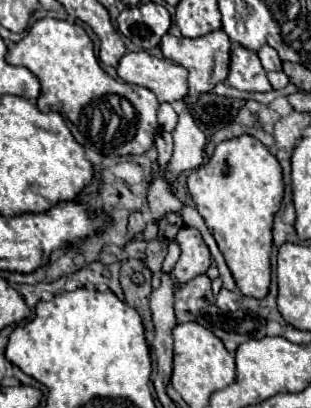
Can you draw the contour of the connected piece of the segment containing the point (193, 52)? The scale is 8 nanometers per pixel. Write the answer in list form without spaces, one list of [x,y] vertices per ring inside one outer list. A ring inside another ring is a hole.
[[[223,30],[209,32],[201,38],[177,38],[173,34],[165,34],[161,38],[163,58],[173,60],[175,64],[181,64],[189,70],[189,98],[197,98],[199,94],[211,91],[217,82],[225,80],[229,70],[229,48],[231,40]]]

